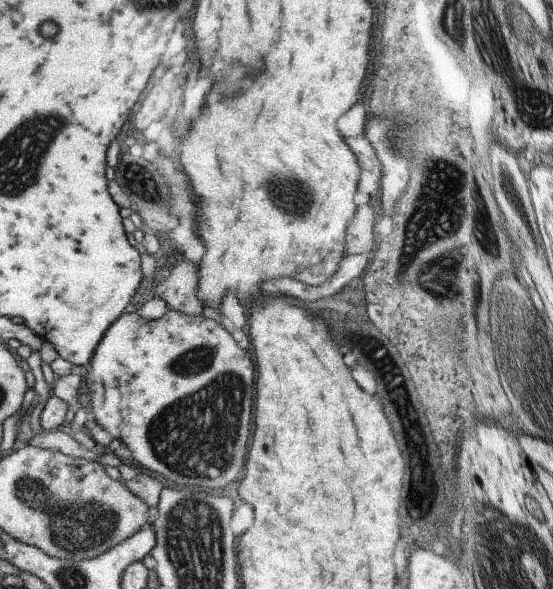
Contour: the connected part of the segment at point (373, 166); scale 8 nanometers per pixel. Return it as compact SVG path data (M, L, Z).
M362 136L344 137L350 152L354 154L359 168L358 190L368 196L374 196L380 186L381 168L379 159L372 152L371 145Z

